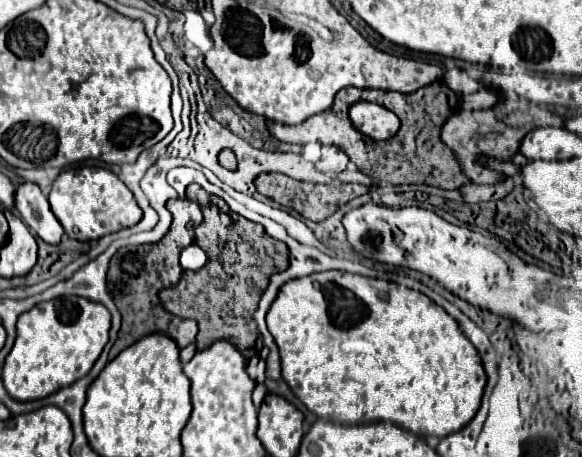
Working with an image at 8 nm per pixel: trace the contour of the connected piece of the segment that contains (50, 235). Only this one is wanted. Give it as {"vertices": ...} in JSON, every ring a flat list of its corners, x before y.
{"vertices":[[22,184,16,190,16,210,22,214,24,222,48,244,58,244,64,228,58,224,56,216,50,210,48,198,40,192,36,184]]}

